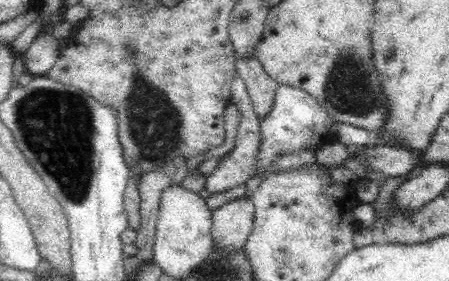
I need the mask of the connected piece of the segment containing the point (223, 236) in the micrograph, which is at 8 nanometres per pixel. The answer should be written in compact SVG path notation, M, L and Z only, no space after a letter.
M247 196L236 198L212 211L212 243L214 248L244 251L248 234L252 231L254 202Z

